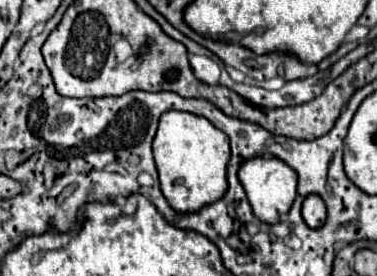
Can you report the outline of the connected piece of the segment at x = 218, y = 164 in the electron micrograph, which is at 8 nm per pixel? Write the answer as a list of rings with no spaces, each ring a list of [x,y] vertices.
[[[179,110],[165,112],[153,140],[153,156],[159,172],[161,192],[167,202],[177,212],[187,214],[219,200],[227,190],[229,154],[227,134],[215,128],[207,118]]]

